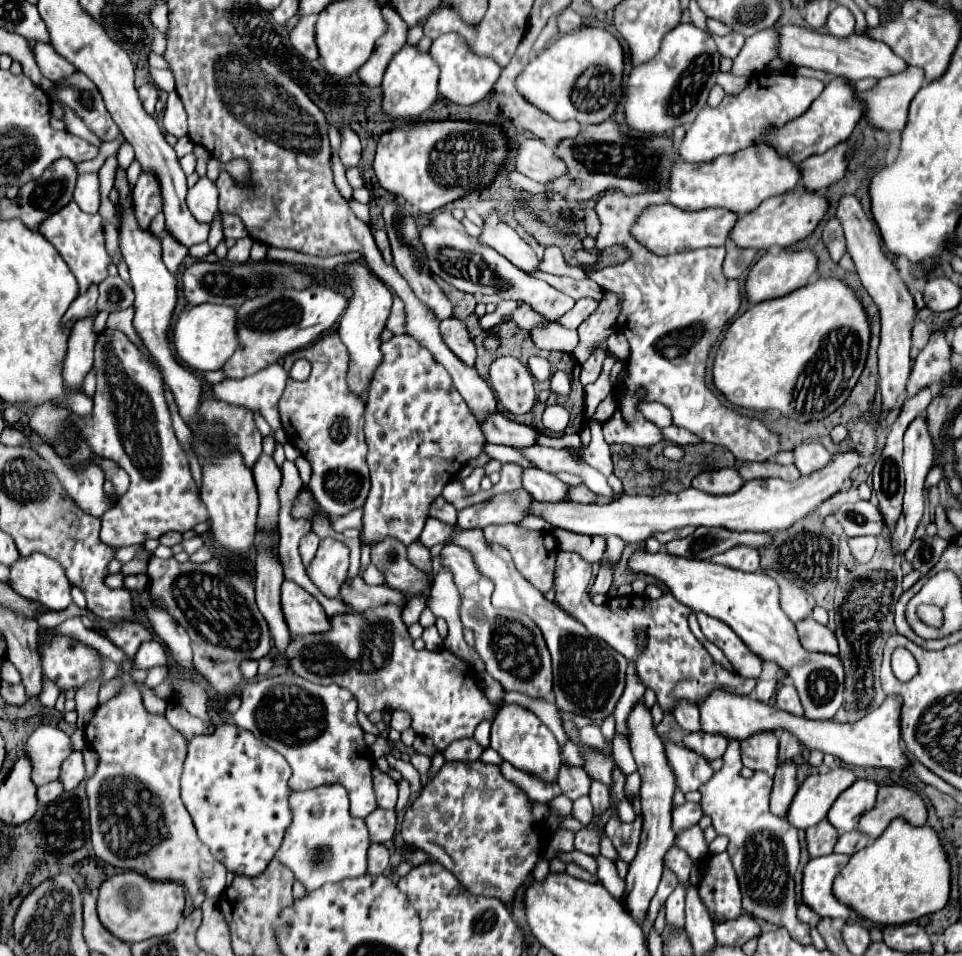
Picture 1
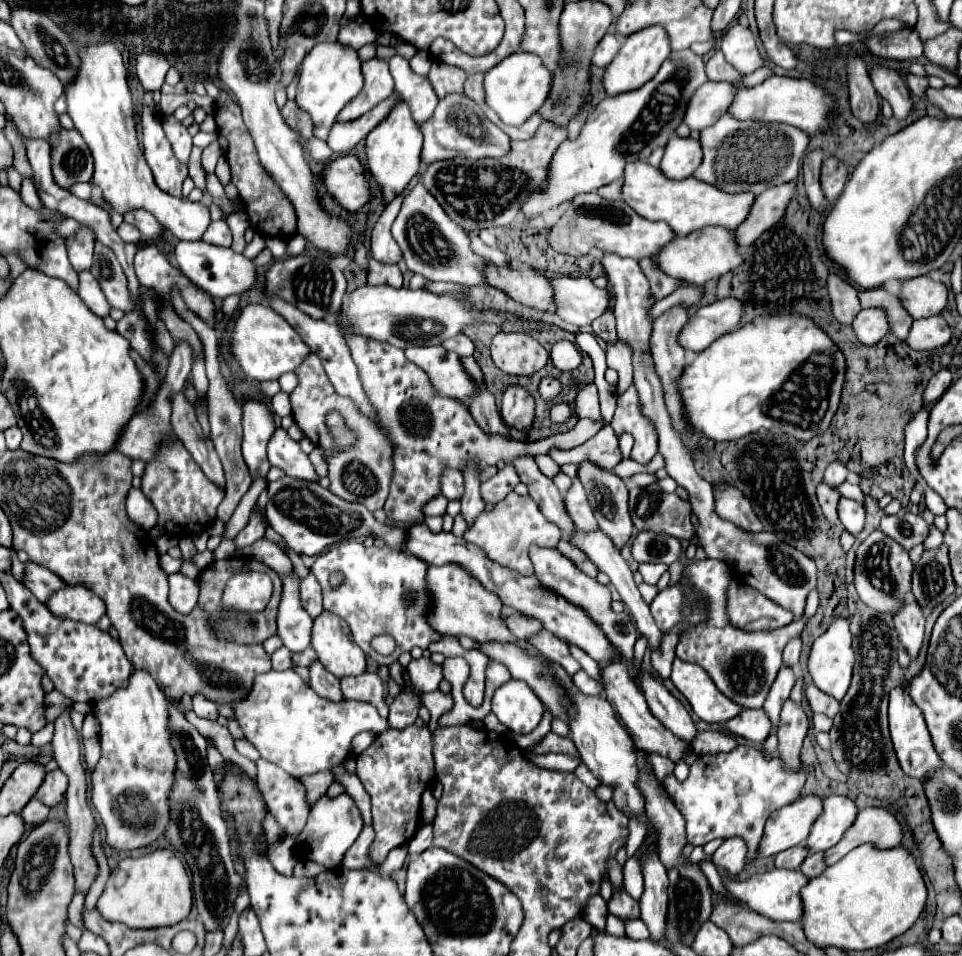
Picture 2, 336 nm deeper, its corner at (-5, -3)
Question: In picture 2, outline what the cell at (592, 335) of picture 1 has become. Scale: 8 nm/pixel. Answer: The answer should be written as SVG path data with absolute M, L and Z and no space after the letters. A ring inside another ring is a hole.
M550 278L560 318L574 326L588 326L610 304L610 292L600 290L590 278Z

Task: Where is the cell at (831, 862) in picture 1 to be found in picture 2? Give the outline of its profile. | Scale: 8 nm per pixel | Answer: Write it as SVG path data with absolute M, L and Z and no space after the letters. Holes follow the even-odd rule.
M774 868L770 872L754 874L752 878L740 882L732 880L728 876L722 876L722 884L726 886L728 894L744 900L750 910L770 918L770 920L800 920L802 918L802 900L800 890L808 884L808 878L798 870L786 870L786 868Z

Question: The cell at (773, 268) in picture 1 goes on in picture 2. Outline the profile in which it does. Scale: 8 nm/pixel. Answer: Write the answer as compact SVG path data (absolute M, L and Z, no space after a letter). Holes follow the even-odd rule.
M722 298L714 304L700 306L684 326L680 334L680 344L686 350L700 352L708 348L716 338L720 338L726 332L732 332L740 326L740 320L744 316L744 300L736 298Z

